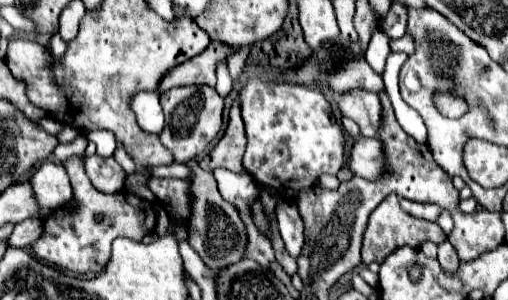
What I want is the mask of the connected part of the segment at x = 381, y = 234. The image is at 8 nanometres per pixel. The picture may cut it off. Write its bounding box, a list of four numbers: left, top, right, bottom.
[362,193,446,265]

